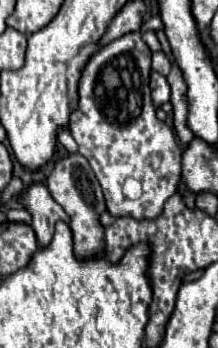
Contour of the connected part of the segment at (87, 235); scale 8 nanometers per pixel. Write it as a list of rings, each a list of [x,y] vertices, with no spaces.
[[[78,152],[60,158],[48,176],[48,190],[52,192],[54,200],[72,218],[70,228],[74,230],[74,248],[78,250],[78,254],[98,254],[98,250],[102,250],[102,244],[104,244],[104,230],[98,224],[98,216],[106,210],[106,206],[104,206],[98,180],[90,170],[90,164],[86,162],[86,158],[82,158],[82,154]]]

